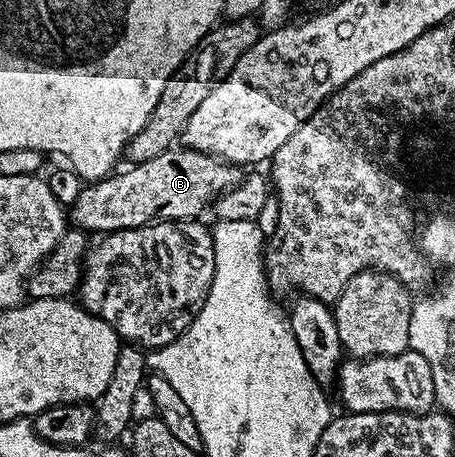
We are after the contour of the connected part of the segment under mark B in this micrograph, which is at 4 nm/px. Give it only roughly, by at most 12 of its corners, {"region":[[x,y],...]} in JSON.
{"region":[[184,147],[82,188],[89,235],[200,218],[243,176]]}

